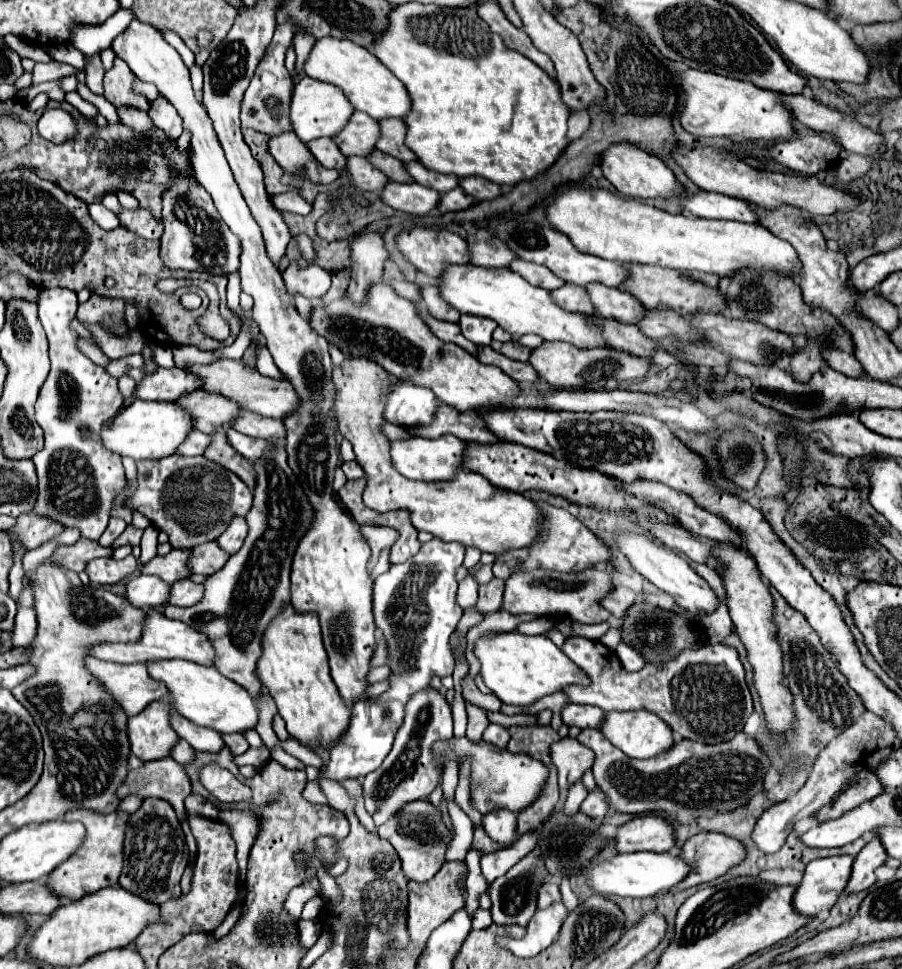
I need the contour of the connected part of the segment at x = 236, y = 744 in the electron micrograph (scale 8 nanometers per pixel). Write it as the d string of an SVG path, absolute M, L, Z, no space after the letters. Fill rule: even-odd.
M226 733L222 735L223 741L226 741L228 749L234 753L234 755L242 755L244 751L247 751L250 746L246 739L242 738L241 733Z

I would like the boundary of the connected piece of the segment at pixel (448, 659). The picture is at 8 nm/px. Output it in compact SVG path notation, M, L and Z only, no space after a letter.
M432 539L428 543L422 545L422 549L418 551L416 557L408 559L402 565L392 565L388 573L380 575L374 581L374 623L376 623L376 631L384 637L386 645L388 645L388 667L390 667L390 689L386 693L382 693L376 699L366 699L366 701L358 701L354 705L352 717L350 717L350 725L344 733L344 737L330 749L330 763L326 769L326 777L334 779L334 781L342 781L348 777L354 779L362 779L366 777L370 771L378 769L384 761L384 757L390 753L396 731L402 727L404 723L404 707L408 703L408 699L414 693L426 691L430 687L430 681L434 675L438 677L446 677L452 675L454 671L454 657L448 649L448 637L450 633L456 629L460 617L462 617L462 609L456 605L456 571L464 561L464 545L460 543L444 543L440 539Z

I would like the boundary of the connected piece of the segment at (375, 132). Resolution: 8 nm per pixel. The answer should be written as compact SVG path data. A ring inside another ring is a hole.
M354 111L352 119L348 121L348 127L344 127L344 131L340 131L340 135L334 137L334 141L346 157L348 155L366 157L374 149L378 135L380 135L378 121L366 113Z

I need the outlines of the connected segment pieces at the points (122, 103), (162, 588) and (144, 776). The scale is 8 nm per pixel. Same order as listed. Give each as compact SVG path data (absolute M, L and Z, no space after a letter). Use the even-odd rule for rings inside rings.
M116 59L114 63L116 65L112 67L112 71L104 75L104 97L116 107L136 107L140 111L148 111L150 101L146 99L146 95L132 89L134 73L130 73L124 61Z
M134 575L128 579L128 589L122 597L128 599L136 609L150 609L158 605L162 607L168 591L170 585L162 579L156 579L154 575Z
M170 757L148 761L140 769L128 771L124 783L120 785L118 799L138 795L140 799L146 797L162 797L172 803L174 811L178 813L180 823L186 819L184 799L190 795L190 781L184 773L182 765Z

